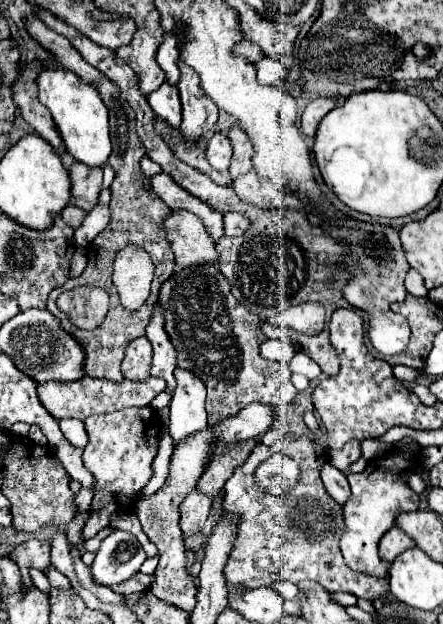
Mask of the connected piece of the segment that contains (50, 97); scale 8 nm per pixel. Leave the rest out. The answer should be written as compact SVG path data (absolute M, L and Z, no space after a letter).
M43 70L37 78L39 84L39 100L45 104L53 116L59 136L77 162L83 162L89 168L103 168L107 164L107 156L111 154L111 138L109 138L109 112L101 102L95 88L83 84L79 76L69 70Z

